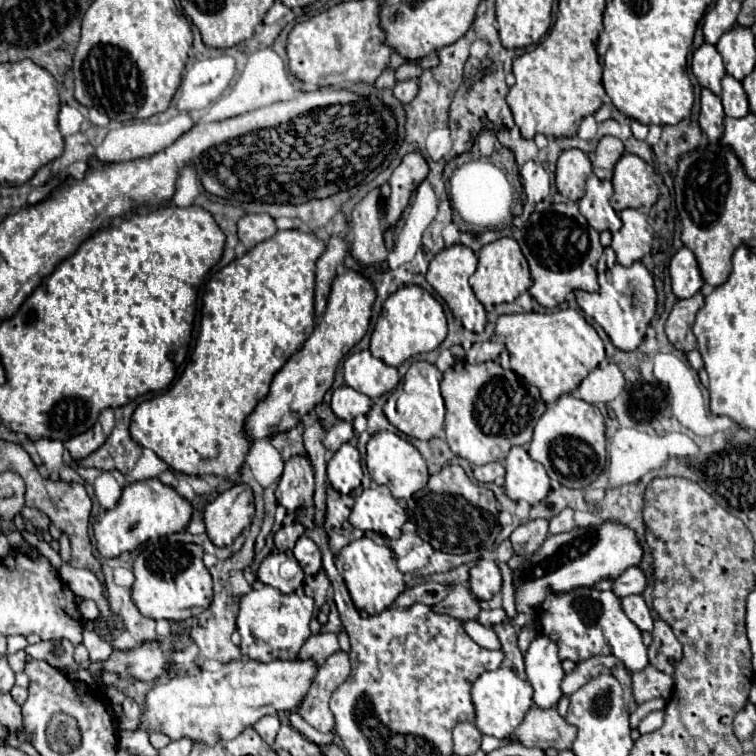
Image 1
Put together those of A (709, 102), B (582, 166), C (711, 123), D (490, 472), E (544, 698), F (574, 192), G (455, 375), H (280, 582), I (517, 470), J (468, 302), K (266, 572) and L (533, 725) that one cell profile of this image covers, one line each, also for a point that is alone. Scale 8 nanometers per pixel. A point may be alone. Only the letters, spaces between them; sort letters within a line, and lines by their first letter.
A C
B F
D
E
G
H K
I
J
L

